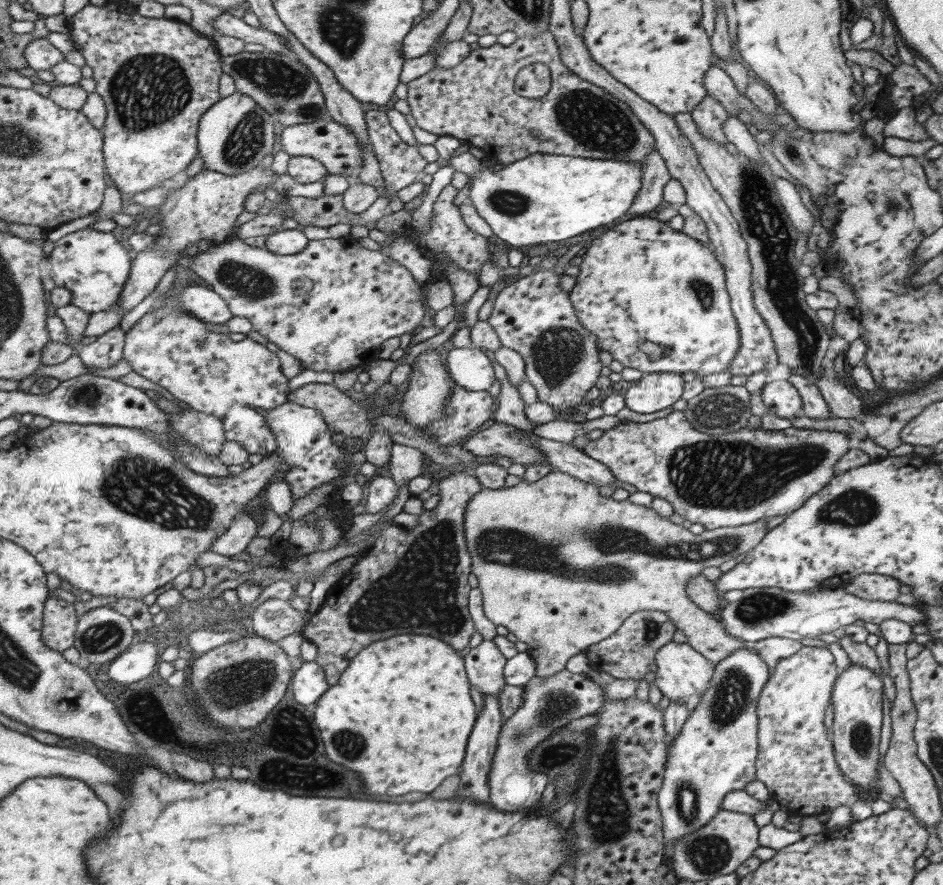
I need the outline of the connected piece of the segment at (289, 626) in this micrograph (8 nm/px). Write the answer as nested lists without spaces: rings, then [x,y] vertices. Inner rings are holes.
[[[280,598],[263,599],[251,615],[252,628],[259,637],[278,642],[281,638],[289,636],[289,634],[301,634],[302,630],[307,626],[307,622],[303,620],[303,613],[303,610],[297,610],[290,601],[281,600]]]

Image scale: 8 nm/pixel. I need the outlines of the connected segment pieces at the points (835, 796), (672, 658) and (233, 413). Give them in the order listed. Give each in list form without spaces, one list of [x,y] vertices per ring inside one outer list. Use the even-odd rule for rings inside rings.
[[[802,646],[795,654],[788,656],[787,658],[778,661],[778,665],[774,666],[773,674],[768,676],[767,682],[763,685],[760,690],[757,706],[755,708],[755,718],[756,718],[756,736],[757,736],[757,753],[754,762],[755,767],[755,779],[761,782],[769,792],[770,800],[775,805],[775,807],[782,808],[788,814],[800,814],[801,816],[805,814],[815,814],[817,816],[818,812],[830,811],[836,806],[841,806],[841,804],[848,805],[851,804],[855,799],[853,793],[853,786],[851,782],[848,782],[846,778],[839,774],[837,771],[837,765],[834,761],[834,755],[831,745],[830,732],[824,728],[823,718],[824,712],[830,703],[831,691],[833,688],[833,683],[837,678],[839,673],[838,668],[833,663],[833,657],[827,647],[819,646]]]
[[[673,641],[666,642],[656,650],[654,663],[655,672],[651,684],[657,686],[662,696],[666,696],[670,701],[682,702],[689,712],[693,712],[700,701],[700,696],[706,691],[713,664],[687,643]]]
[[[169,297],[165,305],[156,304],[127,331],[124,359],[131,364],[135,373],[165,388],[179,401],[199,412],[221,418],[228,440],[242,443],[250,454],[267,457],[278,448],[278,439],[266,421],[266,414],[289,400],[289,378],[281,370],[279,356],[265,345],[249,337],[234,342],[229,335],[210,332],[201,318],[191,315],[187,309],[183,311],[177,297]]]

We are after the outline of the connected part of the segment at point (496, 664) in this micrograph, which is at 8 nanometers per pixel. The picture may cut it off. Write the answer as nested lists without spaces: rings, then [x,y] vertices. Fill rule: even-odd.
[[[482,640],[469,650],[466,659],[467,678],[481,694],[497,697],[506,685],[503,678],[503,667],[506,658],[492,640]]]

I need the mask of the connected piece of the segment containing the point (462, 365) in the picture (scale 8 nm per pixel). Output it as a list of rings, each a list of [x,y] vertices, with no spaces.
[[[472,346],[449,350],[445,366],[453,384],[468,391],[485,391],[497,378],[487,356]]]

